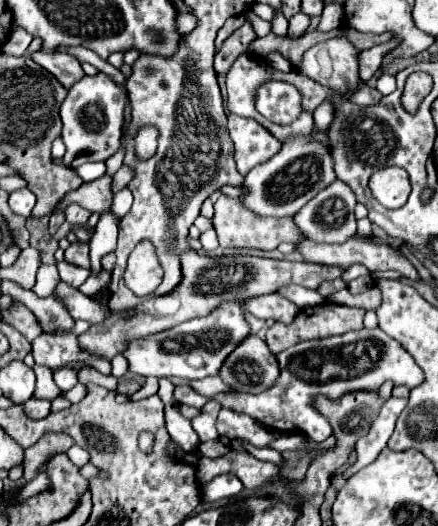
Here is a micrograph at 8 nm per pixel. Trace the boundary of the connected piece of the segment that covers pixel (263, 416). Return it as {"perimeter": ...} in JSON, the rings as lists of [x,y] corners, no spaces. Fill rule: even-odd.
{"perimeter":[[[362,328],[362,330],[354,330],[354,332],[346,332],[342,336],[330,336],[330,338],[322,338],[322,340],[310,340],[310,342],[298,342],[292,348],[286,348],[284,352],[280,352],[278,356],[280,362],[280,378],[276,380],[276,384],[272,388],[268,388],[262,394],[240,394],[240,392],[232,392],[232,394],[220,394],[214,396],[216,400],[220,400],[220,404],[224,408],[230,408],[234,412],[244,412],[250,418],[254,418],[256,422],[260,422],[262,426],[270,428],[270,430],[280,430],[280,432],[292,432],[292,430],[300,430],[306,436],[310,436],[316,442],[326,440],[332,434],[330,428],[330,420],[326,420],[326,416],[322,412],[316,410],[316,396],[326,396],[328,400],[340,400],[342,396],[350,394],[350,392],[378,392],[380,386],[384,382],[392,382],[394,386],[408,386],[414,388],[422,382],[422,370],[416,366],[416,362],[412,360],[412,356],[402,348],[402,344],[398,344],[398,340],[394,340],[392,336],[388,336],[386,332],[382,332],[382,328]]]}

